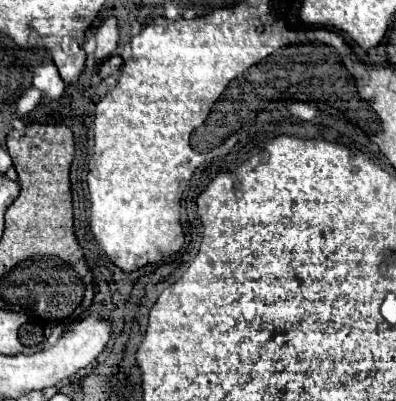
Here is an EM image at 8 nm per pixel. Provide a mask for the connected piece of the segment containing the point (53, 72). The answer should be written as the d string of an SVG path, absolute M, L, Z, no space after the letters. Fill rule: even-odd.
M47 61L45 65L35 69L33 87L39 89L43 93L43 97L49 99L49 101L57 101L63 95L63 91L65 91L65 83L59 77L57 67L51 61Z

